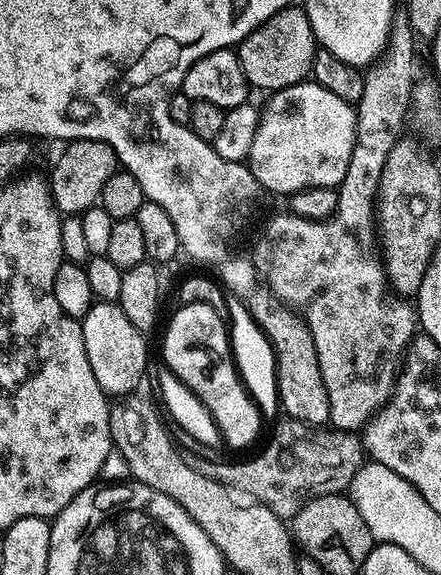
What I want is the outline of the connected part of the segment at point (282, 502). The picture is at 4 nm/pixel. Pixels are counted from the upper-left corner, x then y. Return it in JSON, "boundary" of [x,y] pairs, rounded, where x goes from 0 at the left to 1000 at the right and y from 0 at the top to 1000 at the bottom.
{"boundary":[[[642,725],[637,732],[619,736],[624,737],[621,757],[615,758],[612,770],[596,779],[594,790],[562,798],[560,803],[492,803],[485,797],[440,790],[429,791],[431,810],[444,814],[454,828],[472,828],[492,838],[506,838],[519,845],[533,845],[540,852],[562,856],[562,863],[617,883],[617,890],[626,890],[626,897],[642,904],[667,903],[671,890],[680,890],[680,883],[689,883],[689,877],[698,877],[710,866],[791,854],[798,835],[825,809],[823,763],[803,751],[694,741],[687,734],[673,734],[669,727]]]}

